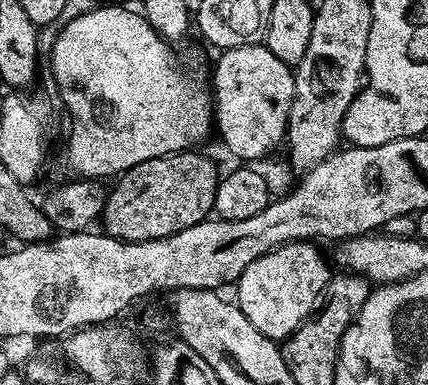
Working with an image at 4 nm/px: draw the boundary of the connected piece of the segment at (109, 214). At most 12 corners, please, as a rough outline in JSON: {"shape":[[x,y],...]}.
{"shape":[[146,159],[106,193],[103,232],[153,241],[209,220],[221,174]]}

